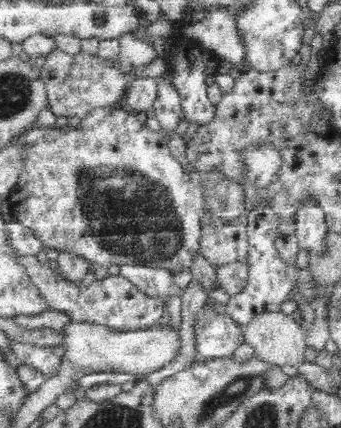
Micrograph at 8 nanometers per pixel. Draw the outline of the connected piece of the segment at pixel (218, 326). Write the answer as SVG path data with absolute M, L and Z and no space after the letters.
M205 305L196 320L196 349L200 359L229 357L236 348L243 346L245 326L236 322L235 318L227 316L224 311Z

